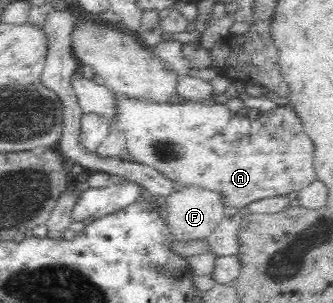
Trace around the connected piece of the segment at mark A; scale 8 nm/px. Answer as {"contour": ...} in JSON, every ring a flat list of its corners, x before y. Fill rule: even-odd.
{"contour":[[127,97,118,98,116,122,114,124,125,133,126,148,133,162,139,162,142,165,151,166,164,174,172,181,179,182,182,186,200,186,201,188,208,188,221,194,224,205,226,207,241,209,248,204,263,200,264,198,271,198,274,196,285,196,291,192,299,192,306,186,309,186,316,179,316,172,314,169,314,144,313,141,305,134,302,127,302,122,297,116,295,109,290,106,278,105,275,110,268,113,261,113,259,117,251,121,239,113,231,113,224,104,217,103,215,99,207,99,199,102,186,101,185,104,174,103,147,103,139,99,127,99]]}

